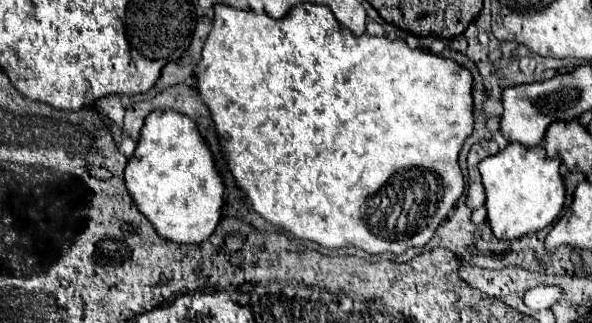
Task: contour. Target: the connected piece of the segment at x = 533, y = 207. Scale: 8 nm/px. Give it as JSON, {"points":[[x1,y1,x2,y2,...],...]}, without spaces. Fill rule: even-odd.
{"points":[[509,143,497,155,491,155,479,163,479,171,483,177,485,193,487,193,487,219,497,239,517,239,521,235,539,231,553,223,553,219,561,213,565,203,565,183,559,173,561,159,549,159,541,145,523,147,521,143]]}

